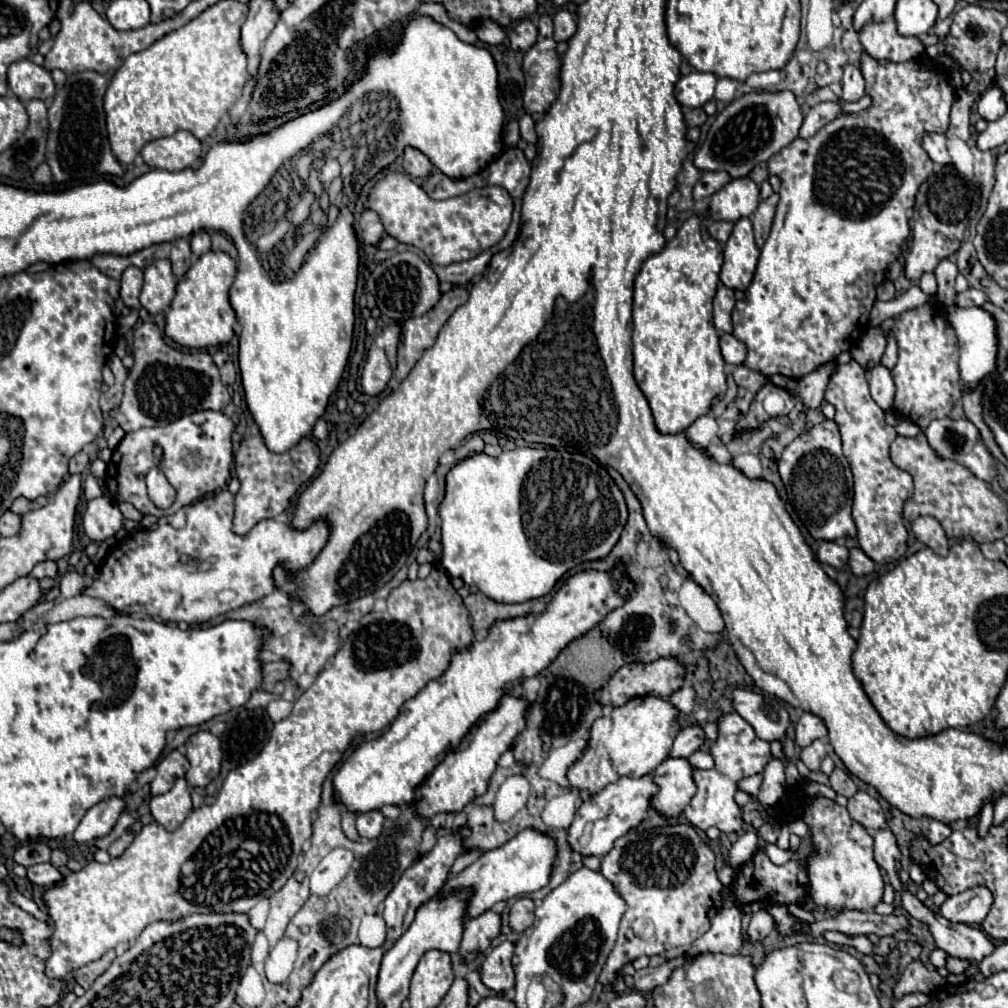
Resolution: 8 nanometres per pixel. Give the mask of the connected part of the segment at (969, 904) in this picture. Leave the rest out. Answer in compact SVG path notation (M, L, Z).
M985 886L965 890L961 894L949 896L941 906L941 916L951 922L961 924L981 924L993 904L993 896Z

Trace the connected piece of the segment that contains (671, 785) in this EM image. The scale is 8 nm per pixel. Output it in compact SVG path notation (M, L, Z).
M667 758L653 770L653 776L659 786L659 794L651 800L653 808L669 818L679 816L697 790L693 766L687 758Z

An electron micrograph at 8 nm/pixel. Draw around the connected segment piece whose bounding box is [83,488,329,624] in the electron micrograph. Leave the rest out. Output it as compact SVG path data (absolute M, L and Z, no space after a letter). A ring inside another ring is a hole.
M225 488L215 498L197 500L189 506L185 506L187 524L183 528L173 528L167 518L159 520L159 528L155 530L137 530L129 538L121 540L109 556L99 564L99 578L89 582L83 588L83 594L93 596L109 604L113 610L121 614L145 614L151 618L171 620L171 622L187 622L187 624L205 624L217 618L219 614L225 614L229 610L235 610L243 604L255 602L275 590L273 584L273 568L277 564L283 564L287 570L295 572L299 568L309 566L315 556L321 552L329 538L329 526L323 520L313 522L311 528L299 532L293 530L289 524L281 524L275 520L261 520L257 526L253 526L251 532L245 536L237 536L231 530L233 520L233 494ZM225 590L233 592L233 600L223 598Z

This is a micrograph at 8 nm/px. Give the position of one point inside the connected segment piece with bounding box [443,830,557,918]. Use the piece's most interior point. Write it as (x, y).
(523, 865)

